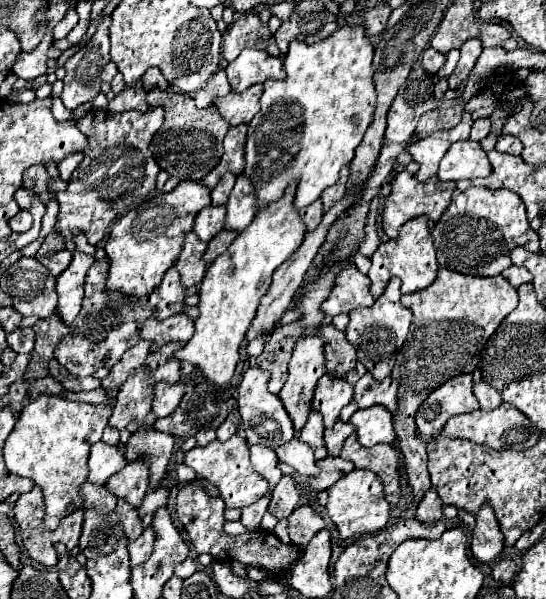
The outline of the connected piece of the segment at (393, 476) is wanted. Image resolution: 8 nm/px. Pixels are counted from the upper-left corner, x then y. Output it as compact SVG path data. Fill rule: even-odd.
M349 435L343 449L341 457L349 459L355 463L357 469L369 469L377 473L385 485L387 501L391 505L397 505L401 499L401 471L399 471L399 453L391 445L375 445L371 449L365 449L359 445L357 435Z

